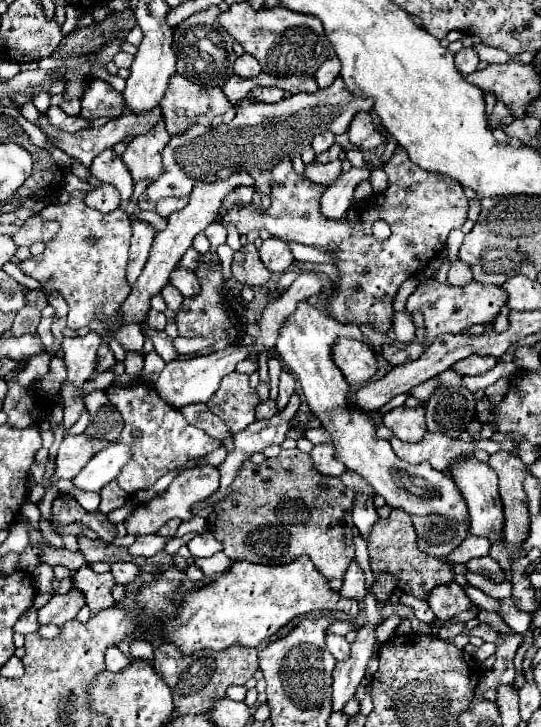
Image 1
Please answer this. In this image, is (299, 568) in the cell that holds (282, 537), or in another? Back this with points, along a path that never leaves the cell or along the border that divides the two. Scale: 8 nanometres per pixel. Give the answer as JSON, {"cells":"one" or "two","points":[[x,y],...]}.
{"cells":"two","points":[[233,562],[249,561],[255,564],[283,565],[291,563],[298,557],[307,556],[314,563],[316,569],[326,579],[330,580]]}

